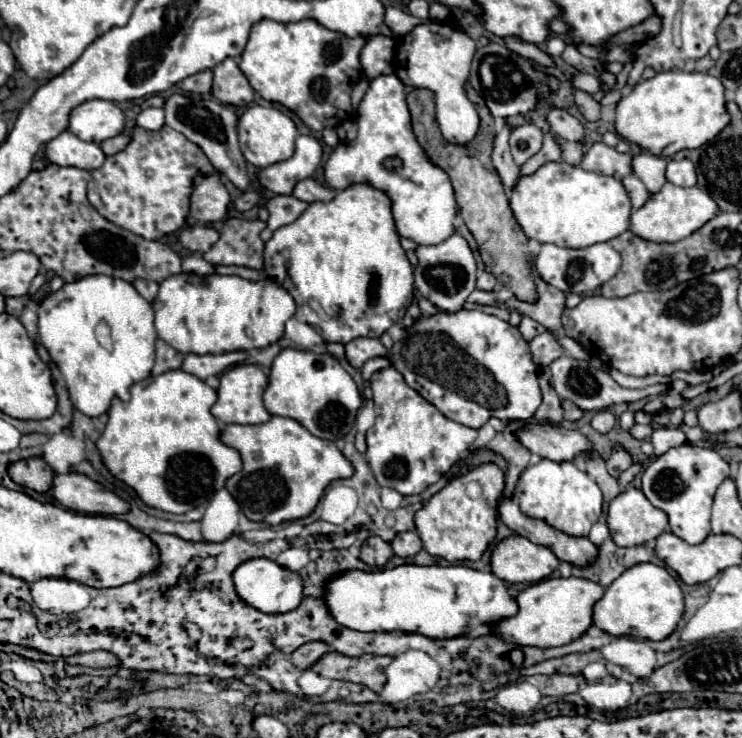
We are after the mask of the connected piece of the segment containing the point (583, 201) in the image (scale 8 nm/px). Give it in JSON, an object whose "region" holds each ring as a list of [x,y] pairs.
{"region":[[[564,161],[544,163],[536,173],[520,175],[510,191],[510,207],[528,239],[536,239],[538,243],[554,243],[558,247],[574,247],[574,249],[610,241],[616,235],[624,233],[628,229],[628,215],[632,213],[628,195],[624,195],[624,187],[620,187],[618,179],[596,175]]]}

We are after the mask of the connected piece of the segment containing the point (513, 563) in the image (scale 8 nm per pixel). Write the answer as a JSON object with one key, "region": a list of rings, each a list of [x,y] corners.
{"region":[[[520,535],[502,539],[490,555],[492,573],[506,583],[538,583],[556,571],[560,561],[542,545]]]}

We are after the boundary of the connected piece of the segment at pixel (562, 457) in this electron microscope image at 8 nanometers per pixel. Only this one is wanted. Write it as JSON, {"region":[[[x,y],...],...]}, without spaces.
{"region":[[[526,423],[516,439],[530,451],[552,461],[572,461],[580,451],[590,451],[590,441],[564,425],[547,423]]]}

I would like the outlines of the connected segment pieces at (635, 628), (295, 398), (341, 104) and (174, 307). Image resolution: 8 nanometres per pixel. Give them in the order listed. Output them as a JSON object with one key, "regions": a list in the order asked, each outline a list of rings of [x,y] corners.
{"regions":[[[[640,563],[640,567],[630,567],[628,571],[624,571],[624,575],[620,575],[620,579],[614,579],[604,589],[602,599],[594,605],[592,623],[608,635],[616,635],[616,637],[628,635],[628,637],[638,637],[638,639],[660,641],[660,639],[666,639],[676,629],[682,613],[684,613],[684,595],[676,579],[664,567],[658,567],[652,563]]],[[[282,349],[276,355],[264,391],[264,407],[270,415],[290,417],[306,427],[314,437],[336,441],[352,429],[360,405],[362,399],[356,383],[332,355],[316,355],[300,349]]],[[[262,19],[250,31],[250,39],[242,51],[240,69],[260,97],[288,107],[310,129],[322,131],[326,127],[338,127],[340,121],[346,121],[348,117],[354,115],[354,109],[350,105],[350,95],[352,95],[352,87],[362,77],[360,51],[366,41],[368,37],[364,35],[346,37],[336,31],[328,31],[324,25],[320,25],[314,19],[302,19],[296,23],[278,23],[272,19]]],[[[180,273],[164,279],[152,307],[156,313],[158,337],[184,355],[220,355],[268,347],[284,335],[284,325],[296,311],[294,299],[276,279],[252,283],[234,275],[204,277],[196,273]]]]}

